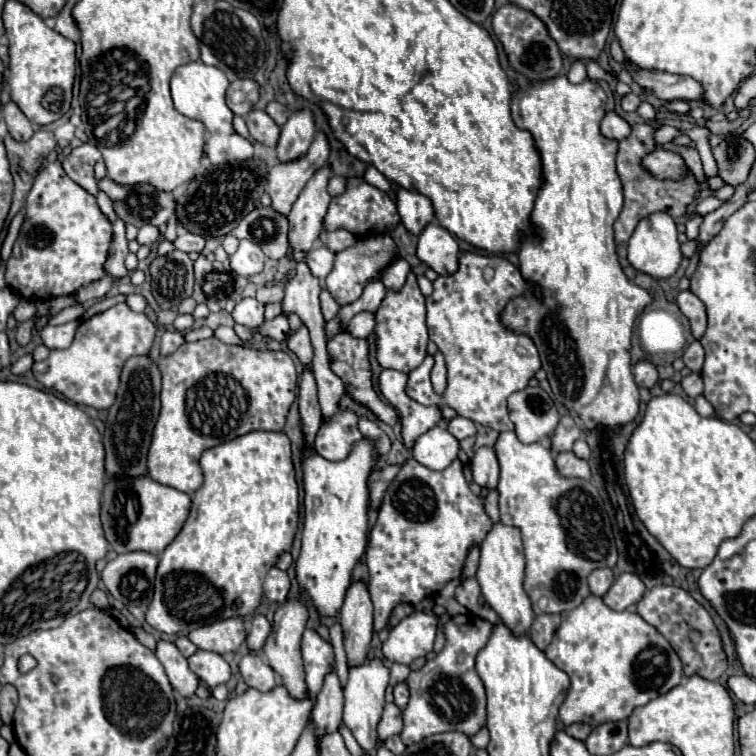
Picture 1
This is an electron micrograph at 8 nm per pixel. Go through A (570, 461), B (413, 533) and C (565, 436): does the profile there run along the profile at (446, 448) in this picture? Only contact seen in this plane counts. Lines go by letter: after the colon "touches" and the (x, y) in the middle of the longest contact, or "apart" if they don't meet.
A: apart
B: touches (429, 467)
C: apart

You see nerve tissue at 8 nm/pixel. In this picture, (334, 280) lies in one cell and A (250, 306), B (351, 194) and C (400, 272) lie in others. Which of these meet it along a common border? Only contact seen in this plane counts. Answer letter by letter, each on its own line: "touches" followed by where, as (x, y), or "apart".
A: apart
B: touches (372, 234)
C: touches (387, 266)

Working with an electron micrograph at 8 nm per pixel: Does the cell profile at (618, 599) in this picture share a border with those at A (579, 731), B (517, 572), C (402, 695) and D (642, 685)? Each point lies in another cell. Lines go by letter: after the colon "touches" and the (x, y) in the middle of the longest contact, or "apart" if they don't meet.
A: apart
B: apart
C: apart
D: touches (613, 608)

